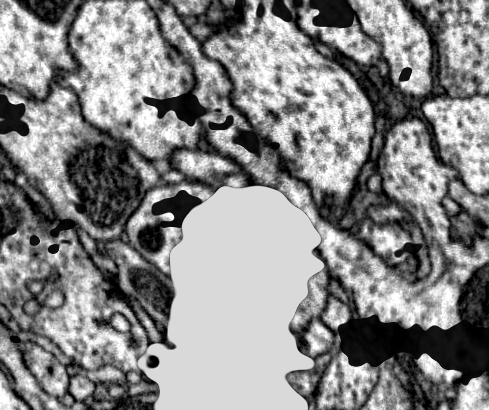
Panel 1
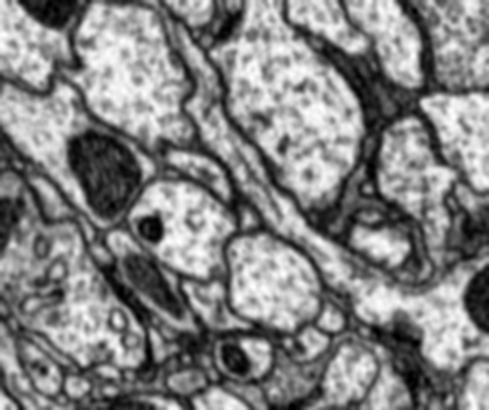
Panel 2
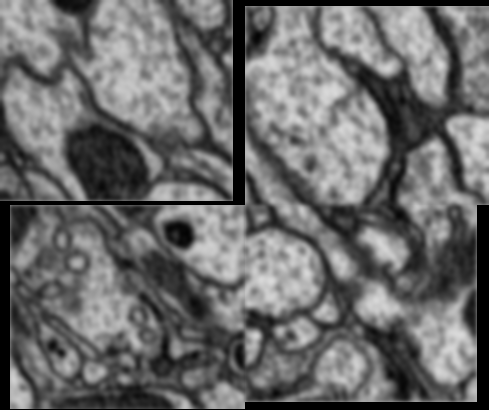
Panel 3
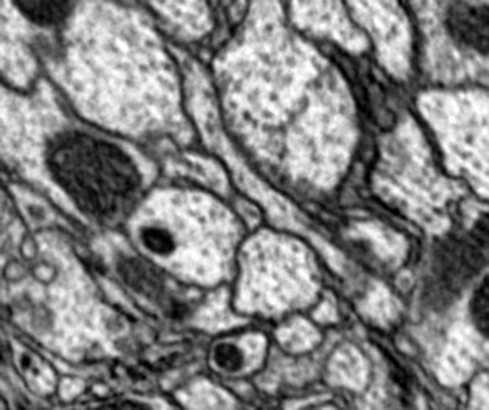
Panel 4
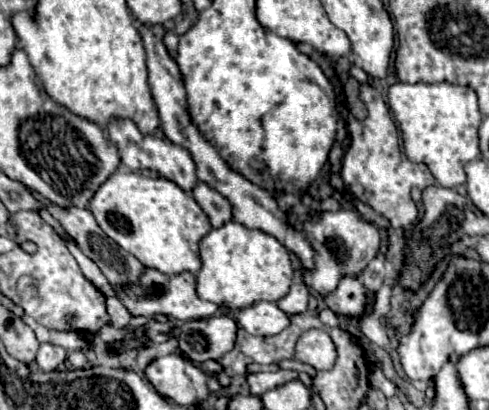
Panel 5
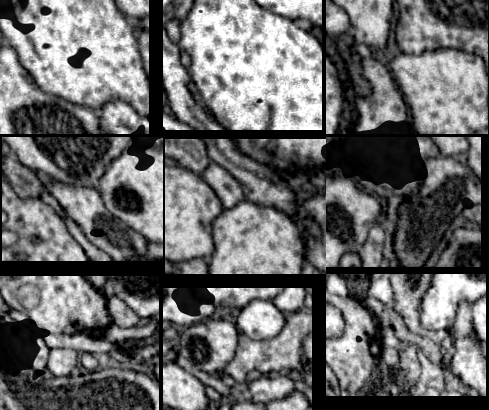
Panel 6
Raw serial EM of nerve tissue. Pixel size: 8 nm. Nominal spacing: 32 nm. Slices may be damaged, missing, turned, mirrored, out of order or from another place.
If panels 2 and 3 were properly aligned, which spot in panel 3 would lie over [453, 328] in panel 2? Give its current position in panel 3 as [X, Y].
[452, 342]

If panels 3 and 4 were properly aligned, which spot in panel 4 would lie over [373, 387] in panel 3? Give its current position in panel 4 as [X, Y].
[380, 391]

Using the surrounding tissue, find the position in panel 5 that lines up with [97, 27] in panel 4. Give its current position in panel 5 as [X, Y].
[74, 2]

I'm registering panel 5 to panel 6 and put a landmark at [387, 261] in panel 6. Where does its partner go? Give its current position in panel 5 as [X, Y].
[384, 292]

